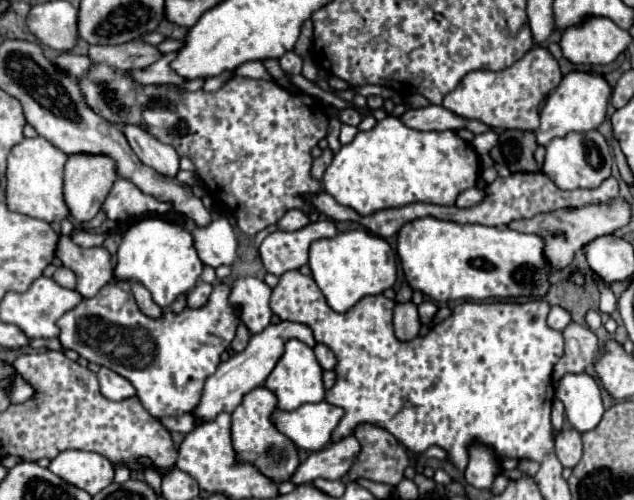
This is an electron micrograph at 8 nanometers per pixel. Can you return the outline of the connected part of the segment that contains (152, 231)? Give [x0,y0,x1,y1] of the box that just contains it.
[115,216,203,308]

